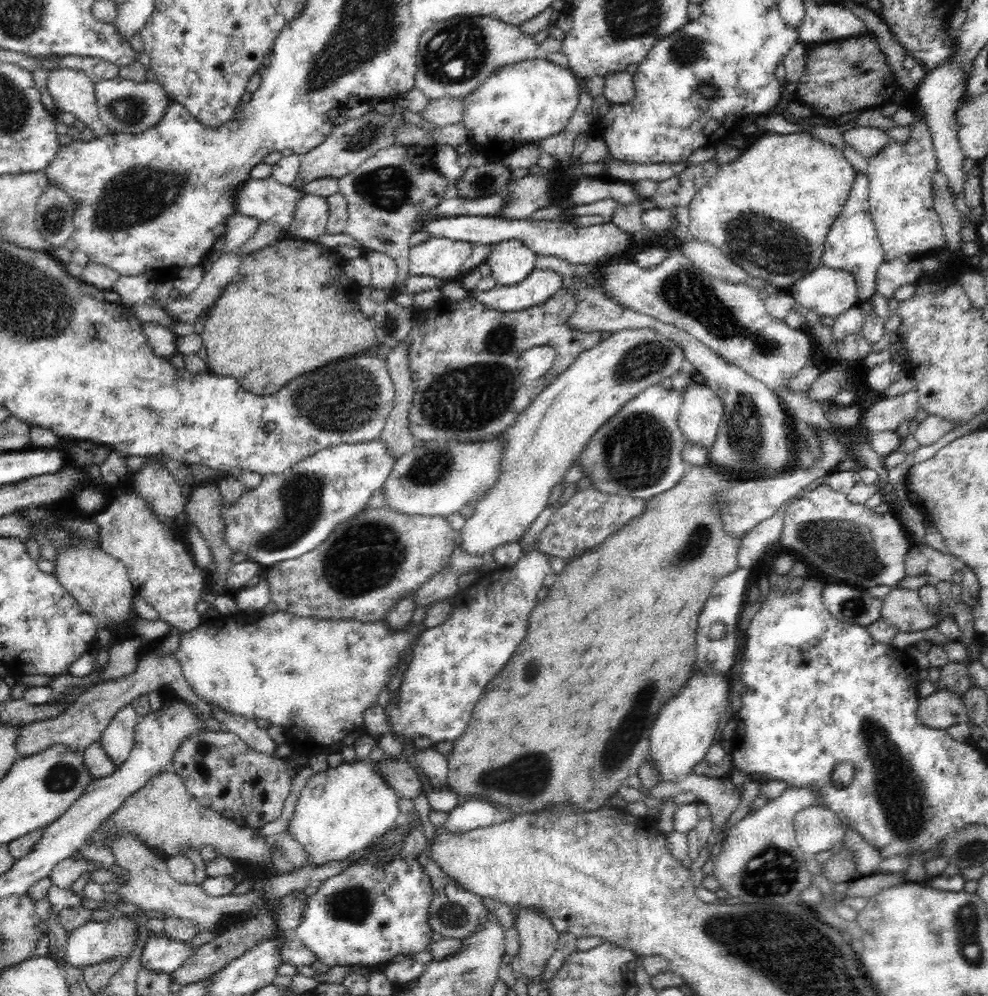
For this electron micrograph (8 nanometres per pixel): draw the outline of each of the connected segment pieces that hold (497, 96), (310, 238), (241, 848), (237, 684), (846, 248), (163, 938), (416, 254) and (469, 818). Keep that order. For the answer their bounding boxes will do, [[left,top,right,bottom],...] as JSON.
[[458,58,581,159],[287,193,330,243],[91,768,277,872],[176,610,426,758],[821,170,885,345],[140,934,195,974],[409,237,475,281],[441,798,498,834]]

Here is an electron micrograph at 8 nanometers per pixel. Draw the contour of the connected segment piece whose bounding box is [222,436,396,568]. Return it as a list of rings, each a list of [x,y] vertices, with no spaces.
[[[380,438],[356,444],[336,444],[322,448],[312,457],[299,461],[293,468],[280,475],[265,475],[259,486],[251,491],[244,490],[234,504],[222,504],[222,522],[224,522],[224,541],[236,553],[246,554],[250,561],[260,563],[264,568],[278,562],[295,559],[314,547],[345,520],[352,518],[368,507],[370,497],[382,489],[384,482],[392,473],[396,459],[390,457],[386,443]]]

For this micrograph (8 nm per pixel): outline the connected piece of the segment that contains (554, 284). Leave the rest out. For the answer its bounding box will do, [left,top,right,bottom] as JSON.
[468,268,562,312]

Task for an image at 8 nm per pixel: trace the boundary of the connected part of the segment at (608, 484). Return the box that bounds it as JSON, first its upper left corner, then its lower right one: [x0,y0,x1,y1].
[578,384,687,499]

